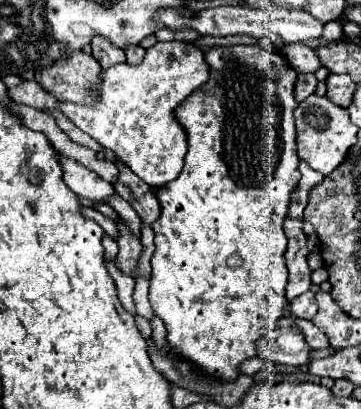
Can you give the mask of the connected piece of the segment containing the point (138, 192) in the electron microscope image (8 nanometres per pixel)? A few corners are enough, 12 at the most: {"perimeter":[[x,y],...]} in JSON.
{"perimeter":[[118,162],[114,190],[144,224],[160,216],[150,186]]}

